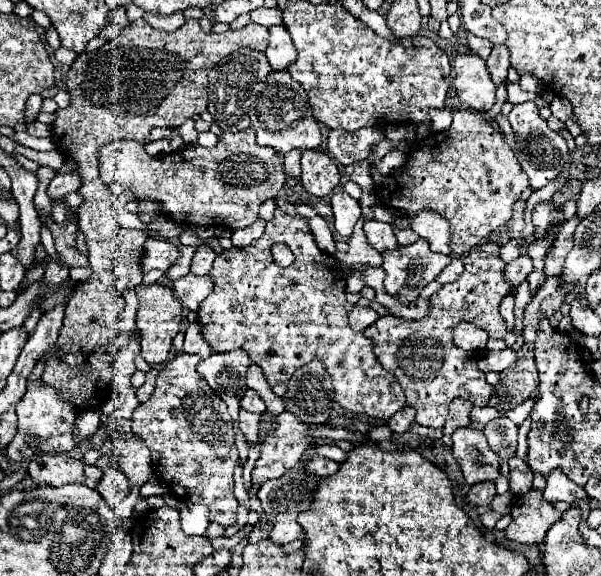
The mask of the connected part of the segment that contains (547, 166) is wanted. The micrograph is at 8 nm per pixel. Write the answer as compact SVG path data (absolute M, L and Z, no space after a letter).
M523 102L513 106L511 114L509 114L509 122L515 134L515 152L517 152L517 160L519 166L523 168L523 172L529 176L529 184L531 188L539 190L543 188L547 182L551 182L561 170L565 170L569 166L569 152L567 152L567 140L563 136L559 136L557 132L553 132L547 122L539 116L539 106L535 102Z

